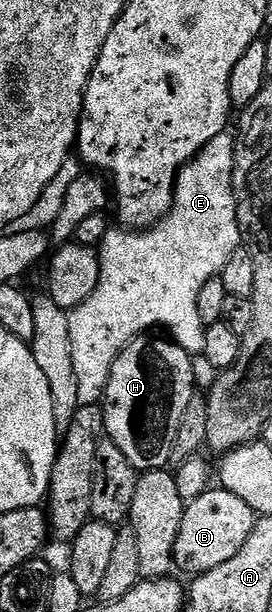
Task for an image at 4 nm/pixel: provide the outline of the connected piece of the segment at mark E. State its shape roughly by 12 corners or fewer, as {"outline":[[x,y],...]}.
{"outline":[[235,138],[178,173],[170,214],[110,227],[69,310],[80,405],[159,325],[204,351],[196,299],[244,241]]}

